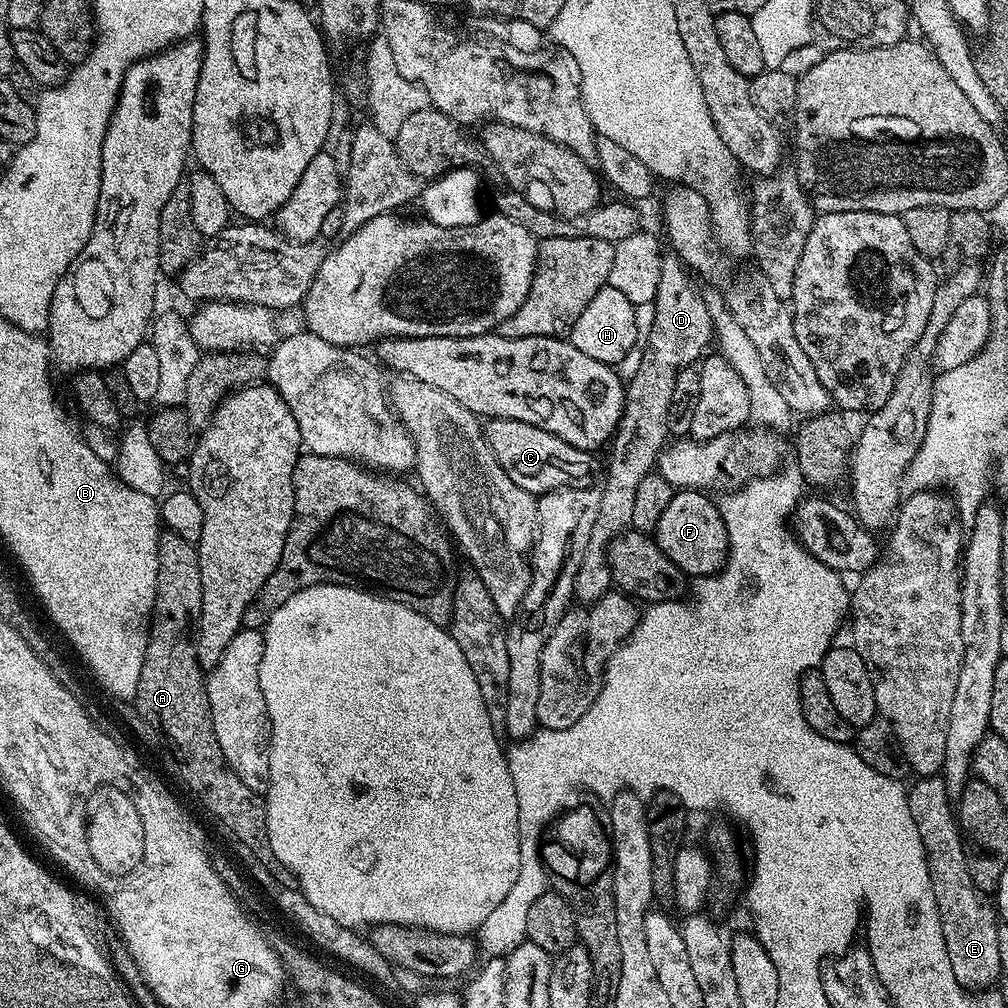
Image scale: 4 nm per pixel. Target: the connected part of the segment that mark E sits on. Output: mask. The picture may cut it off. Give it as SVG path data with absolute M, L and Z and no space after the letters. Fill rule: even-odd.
M939 775L925 776L915 782L917 784L913 788L907 789L910 818L914 818L918 842L923 846L928 858L928 873L932 879L934 898L942 922L942 938L946 938L946 954L950 954L950 970L954 970L954 978L958 978L958 982L963 988L969 990L991 989L1000 978L998 913L990 903L989 897L980 892L978 886L974 886L974 878L970 878L958 816L941 777Z

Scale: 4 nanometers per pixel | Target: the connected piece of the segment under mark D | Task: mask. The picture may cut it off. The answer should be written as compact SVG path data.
M664 256L658 290L652 303L654 320L648 342L631 380L627 381L624 413L607 449L608 477L600 488L602 502L598 518L590 540L586 542L582 562L575 569L576 596L580 599L577 601L584 606L596 603L613 587L612 571L608 565L608 543L631 525L638 482L653 471L660 453L669 443L668 415L677 374L701 359L700 354L714 336L713 313L710 314L705 300L689 277L689 271L678 256Z

